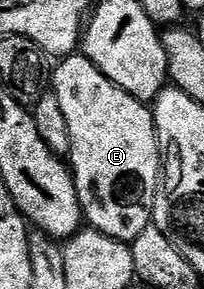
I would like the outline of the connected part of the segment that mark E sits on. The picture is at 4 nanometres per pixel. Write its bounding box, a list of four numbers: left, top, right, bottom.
[51,54,161,242]

